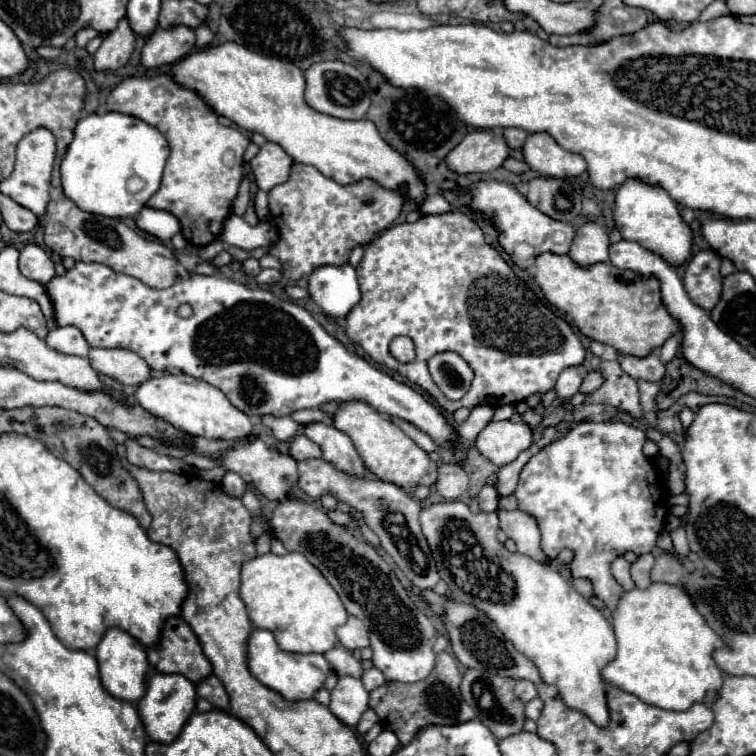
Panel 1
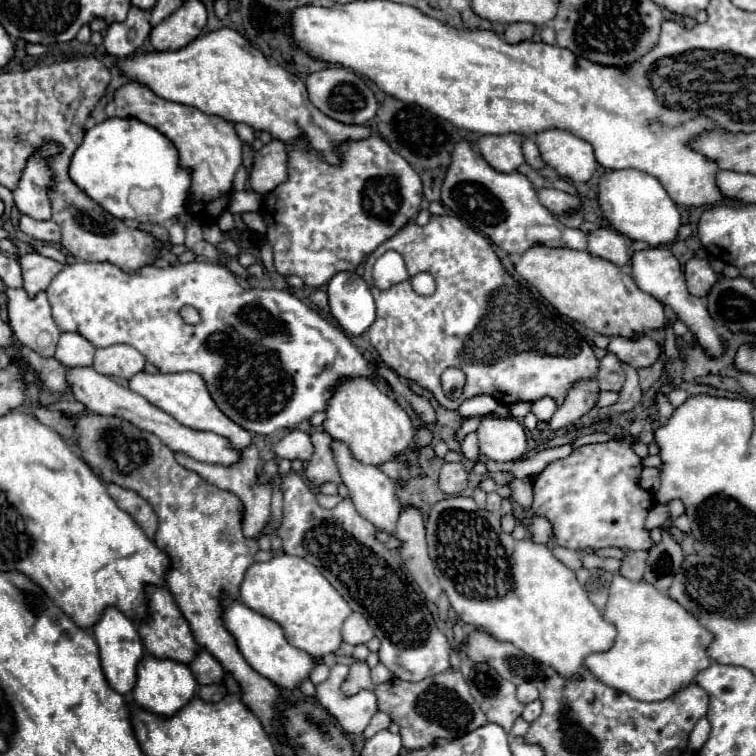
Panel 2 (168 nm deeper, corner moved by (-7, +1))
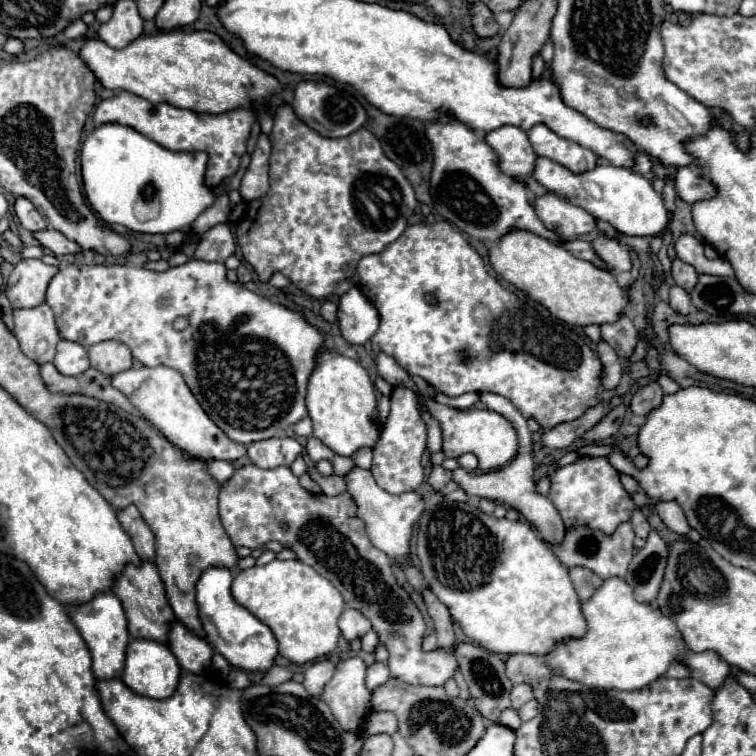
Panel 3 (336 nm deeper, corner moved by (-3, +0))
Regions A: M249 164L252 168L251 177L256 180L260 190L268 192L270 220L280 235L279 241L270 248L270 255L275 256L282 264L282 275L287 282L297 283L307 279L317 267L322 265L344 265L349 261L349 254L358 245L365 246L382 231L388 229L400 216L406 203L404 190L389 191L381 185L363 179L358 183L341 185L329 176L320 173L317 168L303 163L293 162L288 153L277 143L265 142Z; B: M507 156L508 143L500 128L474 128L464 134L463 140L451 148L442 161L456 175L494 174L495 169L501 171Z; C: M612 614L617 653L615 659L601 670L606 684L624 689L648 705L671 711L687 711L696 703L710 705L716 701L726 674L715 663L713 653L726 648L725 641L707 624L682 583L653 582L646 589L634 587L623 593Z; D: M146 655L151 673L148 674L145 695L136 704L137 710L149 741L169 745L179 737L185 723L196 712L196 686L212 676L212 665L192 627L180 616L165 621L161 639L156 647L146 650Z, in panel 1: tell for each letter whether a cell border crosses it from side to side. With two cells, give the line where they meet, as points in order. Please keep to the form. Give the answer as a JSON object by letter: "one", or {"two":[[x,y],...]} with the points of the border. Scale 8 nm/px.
{"A":{"two":[[294,162],[288,178],[267,191]]},"B":"one","C":"one","D":{"two":[[151,672],[182,674],[195,686]]}}

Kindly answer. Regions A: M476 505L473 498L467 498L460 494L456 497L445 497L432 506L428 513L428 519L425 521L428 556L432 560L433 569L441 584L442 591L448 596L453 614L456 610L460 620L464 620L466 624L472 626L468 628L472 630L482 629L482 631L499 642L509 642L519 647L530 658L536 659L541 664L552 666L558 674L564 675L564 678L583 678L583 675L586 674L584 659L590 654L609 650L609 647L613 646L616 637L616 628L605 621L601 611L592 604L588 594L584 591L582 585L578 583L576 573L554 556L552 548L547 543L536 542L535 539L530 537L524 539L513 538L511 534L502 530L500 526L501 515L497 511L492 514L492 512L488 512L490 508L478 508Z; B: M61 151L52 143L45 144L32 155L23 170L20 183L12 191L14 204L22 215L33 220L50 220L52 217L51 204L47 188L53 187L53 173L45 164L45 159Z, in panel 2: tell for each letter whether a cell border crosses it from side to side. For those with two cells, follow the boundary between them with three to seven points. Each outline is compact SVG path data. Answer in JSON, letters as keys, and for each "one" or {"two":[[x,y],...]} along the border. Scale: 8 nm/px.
{"A":"one","B":"one"}

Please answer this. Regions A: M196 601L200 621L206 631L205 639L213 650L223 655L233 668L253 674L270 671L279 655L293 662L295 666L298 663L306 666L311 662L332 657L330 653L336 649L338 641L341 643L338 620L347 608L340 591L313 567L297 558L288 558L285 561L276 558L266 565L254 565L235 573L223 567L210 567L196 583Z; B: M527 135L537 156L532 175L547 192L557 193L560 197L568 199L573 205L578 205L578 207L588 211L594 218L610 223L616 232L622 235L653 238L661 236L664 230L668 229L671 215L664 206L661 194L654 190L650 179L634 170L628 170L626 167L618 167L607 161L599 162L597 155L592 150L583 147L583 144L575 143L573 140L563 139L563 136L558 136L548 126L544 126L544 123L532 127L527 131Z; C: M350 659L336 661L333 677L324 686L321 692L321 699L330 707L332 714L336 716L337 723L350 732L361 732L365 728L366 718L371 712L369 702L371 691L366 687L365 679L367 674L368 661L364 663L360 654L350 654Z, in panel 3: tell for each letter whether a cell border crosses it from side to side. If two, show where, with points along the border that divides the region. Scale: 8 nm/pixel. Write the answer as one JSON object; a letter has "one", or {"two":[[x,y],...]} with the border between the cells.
{"A":{"two":[[234,573],[230,586],[233,598],[251,611],[271,630],[277,641],[279,654]]},"B":{"two":[[537,156],[545,156],[555,160],[576,173],[590,170],[598,161]]},"C":"one"}

